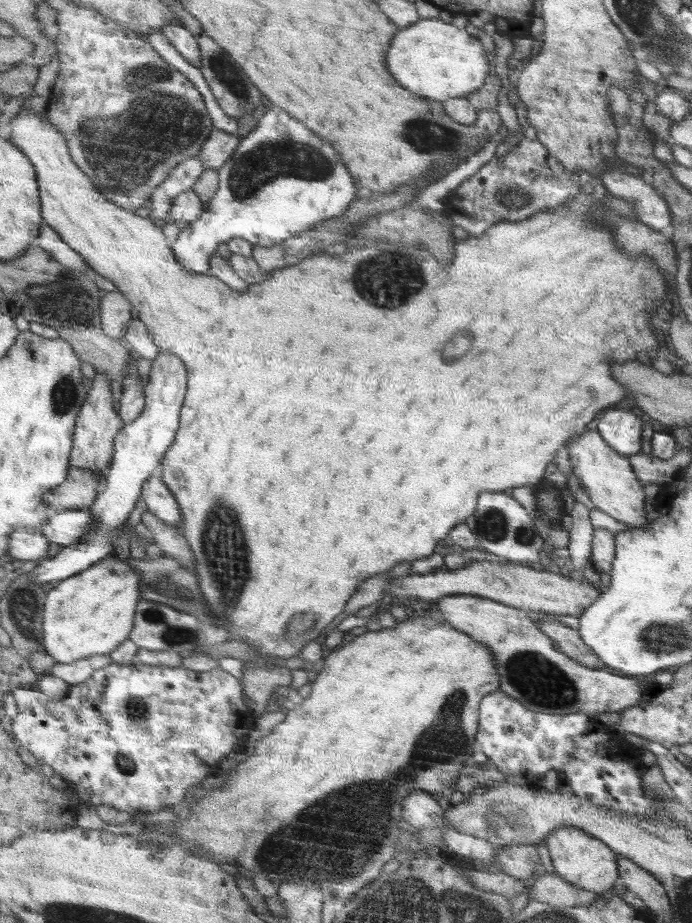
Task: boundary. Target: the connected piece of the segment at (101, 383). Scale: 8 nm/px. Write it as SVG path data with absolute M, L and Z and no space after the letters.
M98 372L90 394L86 398L85 407L82 408L78 418L73 448L73 465L98 472L106 478L106 473L113 464L114 454L117 451L117 436L121 434L125 425L120 411L116 410L116 404L114 404L112 378Z

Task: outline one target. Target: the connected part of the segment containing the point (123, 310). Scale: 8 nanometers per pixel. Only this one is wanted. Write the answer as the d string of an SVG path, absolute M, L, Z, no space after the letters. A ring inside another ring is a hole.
M120 290L106 293L103 299L104 330L115 339L126 338L134 320L133 302Z

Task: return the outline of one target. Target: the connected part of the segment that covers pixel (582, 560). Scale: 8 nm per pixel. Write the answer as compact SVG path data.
M575 502L570 513L574 524L569 530L567 548L574 577L581 577L592 553L594 529L590 523L589 511L586 504Z

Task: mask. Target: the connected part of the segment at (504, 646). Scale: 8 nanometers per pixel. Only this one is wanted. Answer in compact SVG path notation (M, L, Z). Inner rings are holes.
M449 595L438 601L438 612L444 617L446 623L456 629L480 641L493 653L493 660L496 661L496 670L500 674L501 688L503 693L514 697L514 700L521 701L526 708L534 712L576 714L584 712L594 717L600 712L620 712L628 707L633 707L640 700L642 686L638 680L628 676L612 674L610 670L600 668L589 668L580 662L566 656L560 648L555 646L554 640L546 636L541 629L530 619L527 612L520 609L501 604L500 602L478 597L477 595Z

